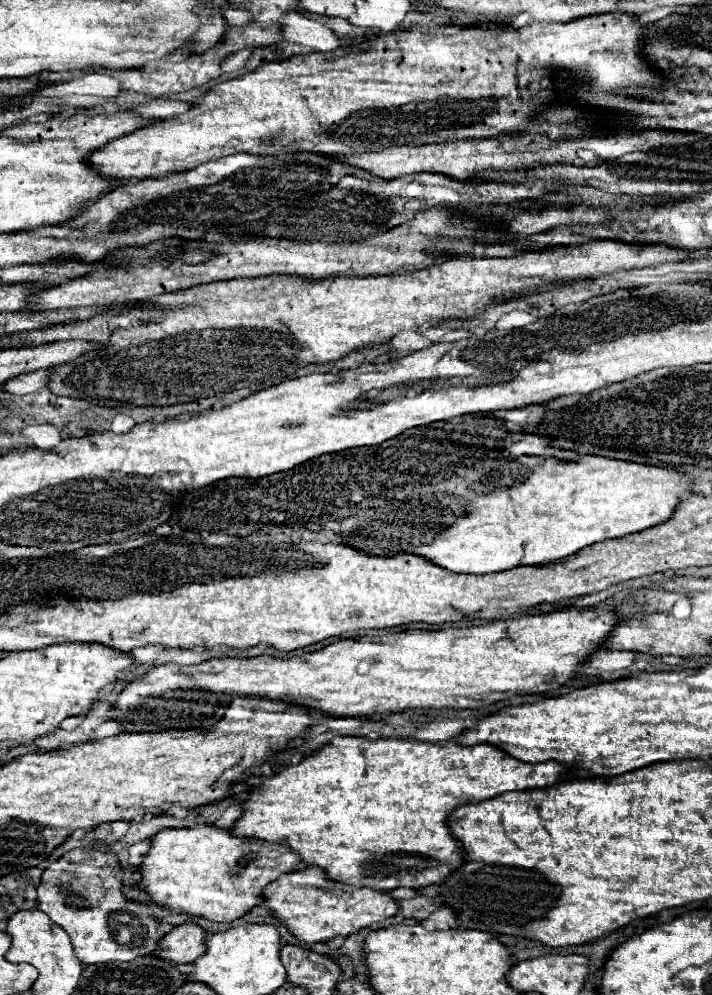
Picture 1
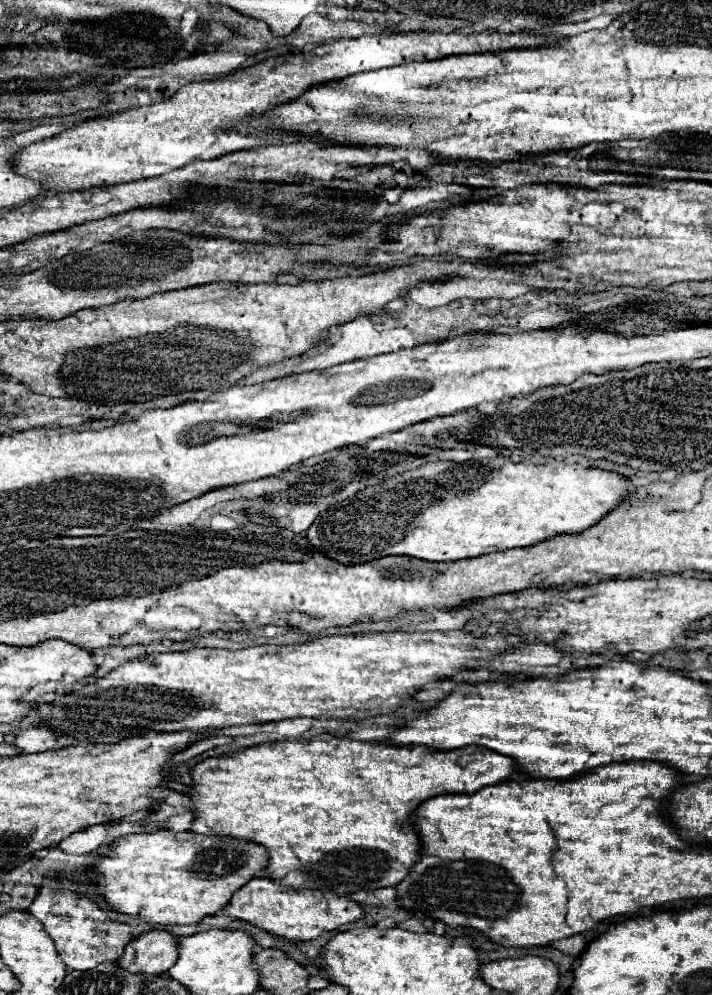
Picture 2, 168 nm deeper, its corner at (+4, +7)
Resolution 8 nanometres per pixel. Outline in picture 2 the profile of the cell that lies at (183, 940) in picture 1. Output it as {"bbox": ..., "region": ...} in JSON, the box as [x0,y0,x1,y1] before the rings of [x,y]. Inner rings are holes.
{"bbox":[116,930,176,974],"region":[[[150,930],[126,944],[116,964],[132,974],[162,974],[174,964],[176,936],[164,930]]]}

